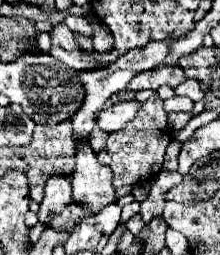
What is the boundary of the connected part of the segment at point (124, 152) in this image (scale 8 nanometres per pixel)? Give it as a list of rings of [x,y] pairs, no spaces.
[[[155,95],[151,99],[147,99],[137,117],[127,123],[123,129],[119,129],[117,133],[111,133],[107,137],[107,151],[111,153],[111,171],[113,171],[113,183],[115,183],[115,189],[123,187],[123,185],[135,185],[139,181],[147,181],[147,179],[153,179],[161,165],[163,165],[163,155],[165,155],[165,149],[167,145],[171,143],[171,135],[159,135],[163,131],[167,131],[169,125],[167,125],[167,113],[163,109],[163,101]]]

